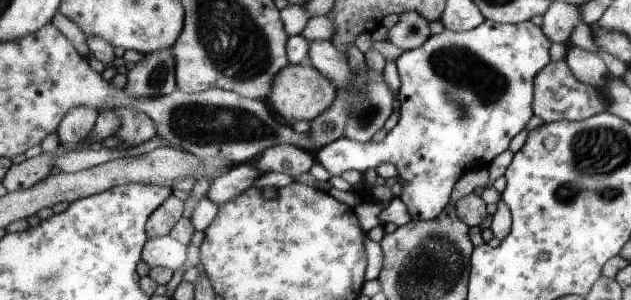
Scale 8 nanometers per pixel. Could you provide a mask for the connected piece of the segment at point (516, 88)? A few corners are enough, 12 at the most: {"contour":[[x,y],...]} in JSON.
{"contour":[[530,21],[445,29],[397,60],[401,117],[379,145],[410,220],[434,220],[534,116],[550,41]]}

